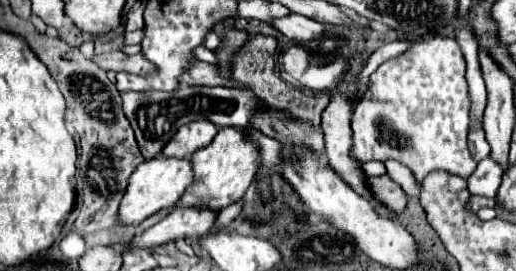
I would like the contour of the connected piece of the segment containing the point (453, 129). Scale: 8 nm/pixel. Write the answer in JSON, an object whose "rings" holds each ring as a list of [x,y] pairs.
{"rings":[[[435,35],[433,39],[415,43],[407,53],[381,63],[377,71],[369,77],[369,89],[355,107],[351,129],[353,157],[357,157],[357,161],[361,163],[371,159],[395,159],[407,165],[417,177],[417,181],[423,181],[423,177],[435,169],[443,169],[447,173],[467,179],[469,173],[473,173],[473,169],[477,167],[477,163],[467,149],[469,97],[465,83],[465,59],[457,41],[445,35]]]}

